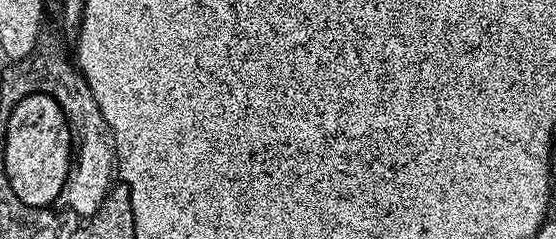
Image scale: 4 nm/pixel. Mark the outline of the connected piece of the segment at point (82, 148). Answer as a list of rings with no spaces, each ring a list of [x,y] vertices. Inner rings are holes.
[[[60,51],[48,52],[40,72],[37,70],[32,80],[26,84],[26,91],[29,94],[36,92],[50,95],[66,115],[71,160],[64,189],[58,194],[56,204],[77,213],[79,218],[84,218],[87,214],[100,212],[103,201],[112,188],[112,177],[114,178],[117,168],[117,143],[114,131],[104,121],[103,111],[92,96],[92,89],[82,72],[71,60],[68,62],[65,59],[65,55]]]

